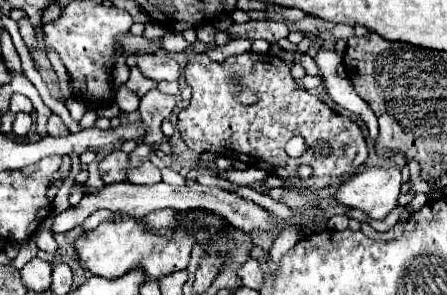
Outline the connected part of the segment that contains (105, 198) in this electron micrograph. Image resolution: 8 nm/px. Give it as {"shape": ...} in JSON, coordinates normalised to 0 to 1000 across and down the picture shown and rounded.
{"shape":[[[255,617],[242,624],[233,637],[224,637],[210,658],[188,658],[183,678],[174,685],[174,698],[157,698],[148,719],[125,725],[121,732],[121,793],[148,793],[161,786],[166,773],[183,766],[188,746],[215,719],[215,712],[246,712],[255,725],[282,725],[282,732],[304,732],[304,739],[322,739],[327,725],[358,712],[358,705],[385,705],[398,719],[412,712],[461,712],[461,719],[483,719],[497,725],[497,739],[506,739],[515,753],[515,766],[550,780],[550,786],[600,786],[600,780],[617,780],[622,766],[613,759],[613,732],[591,712],[586,698],[537,671],[532,658],[515,658],[497,637],[479,637],[479,631],[447,631],[447,624],[430,624],[430,631],[380,631],[371,617],[345,624],[345,631],[304,631],[291,617]]]}

